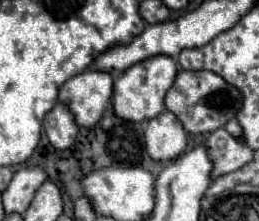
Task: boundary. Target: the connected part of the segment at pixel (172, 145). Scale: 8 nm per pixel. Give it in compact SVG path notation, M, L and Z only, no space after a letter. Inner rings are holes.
M169 110L151 118L145 128L145 146L153 160L165 162L181 156L187 146L187 136L179 118Z

